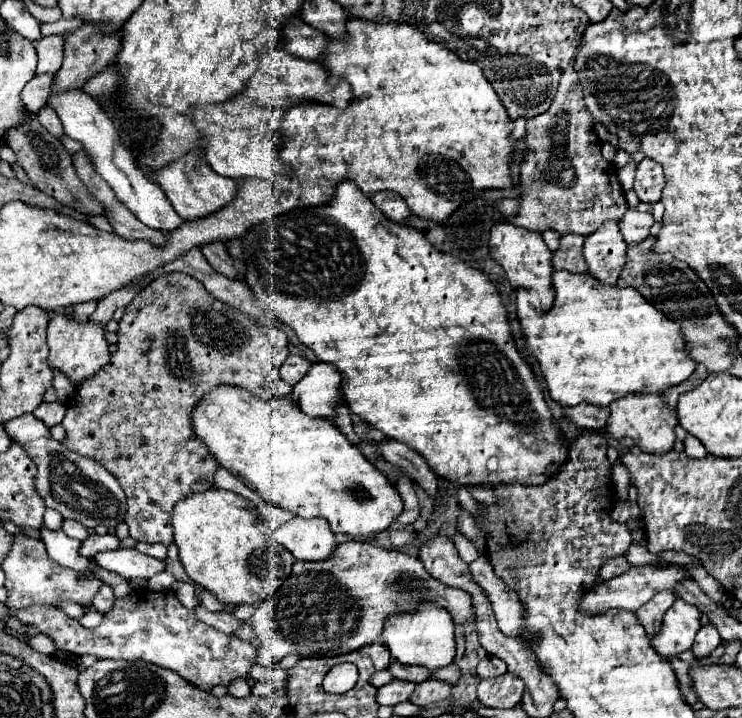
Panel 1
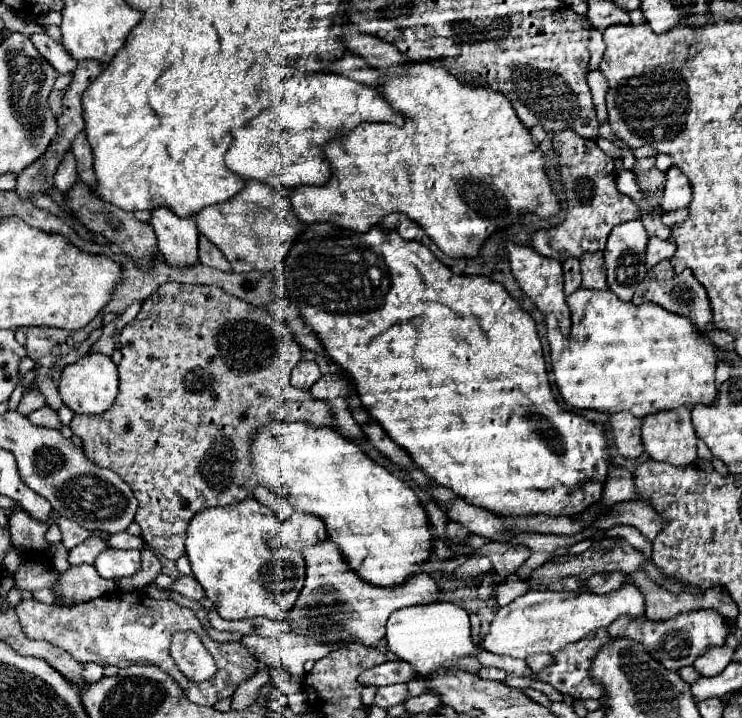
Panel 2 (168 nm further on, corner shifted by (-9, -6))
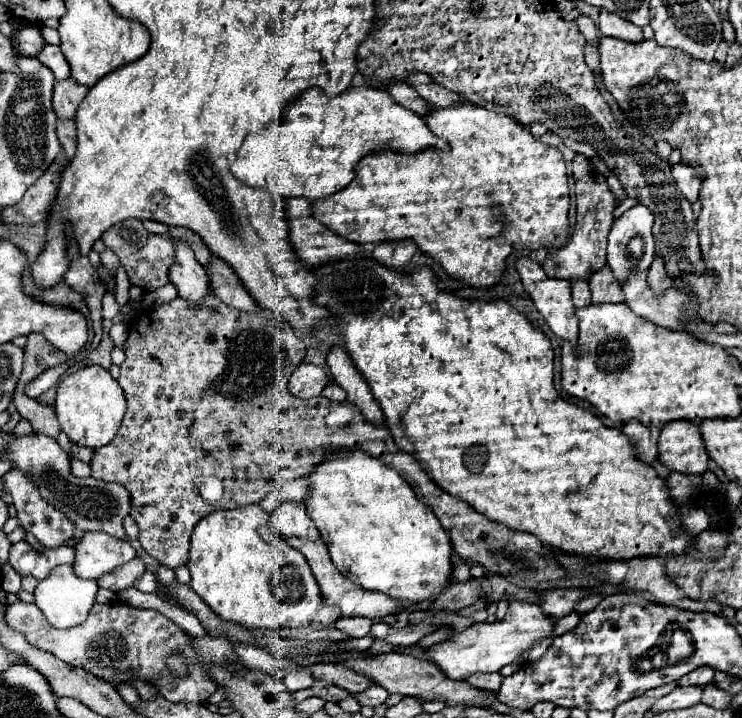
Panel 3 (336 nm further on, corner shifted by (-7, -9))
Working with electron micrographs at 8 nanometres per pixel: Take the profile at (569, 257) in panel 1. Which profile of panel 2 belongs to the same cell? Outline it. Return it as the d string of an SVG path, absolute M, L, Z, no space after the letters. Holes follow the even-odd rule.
M585 253L581 257L581 275L583 287L587 289L609 289L603 265L603 253Z

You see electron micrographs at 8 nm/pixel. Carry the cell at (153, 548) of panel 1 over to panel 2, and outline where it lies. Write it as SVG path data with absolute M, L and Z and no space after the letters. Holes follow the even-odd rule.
M143 549L139 573L135 573L135 577L125 577L115 583L117 583L117 589L121 589L121 591L137 591L137 589L147 587L159 573L161 573L161 563L159 563L157 555L153 551Z

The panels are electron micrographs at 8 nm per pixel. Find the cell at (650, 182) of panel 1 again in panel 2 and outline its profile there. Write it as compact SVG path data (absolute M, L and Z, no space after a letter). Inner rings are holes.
M671 167L667 171L667 183L665 183L661 203L663 203L665 211L683 209L683 207L687 207L691 203L691 183L681 173L681 169Z

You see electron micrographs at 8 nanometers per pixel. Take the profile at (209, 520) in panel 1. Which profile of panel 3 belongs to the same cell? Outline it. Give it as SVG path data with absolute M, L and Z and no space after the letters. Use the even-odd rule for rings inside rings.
M259 506L215 510L193 528L189 562L191 588L223 620L245 628L327 628L339 612L321 604L321 592L299 550L269 532L269 514Z

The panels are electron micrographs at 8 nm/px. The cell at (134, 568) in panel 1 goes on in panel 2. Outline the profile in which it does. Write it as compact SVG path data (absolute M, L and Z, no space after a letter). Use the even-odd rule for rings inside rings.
M103 549L99 553L99 557L95 559L93 567L97 569L97 573L105 579L121 579L121 577L131 577L139 567L141 567L141 559L139 559L139 551L137 549Z

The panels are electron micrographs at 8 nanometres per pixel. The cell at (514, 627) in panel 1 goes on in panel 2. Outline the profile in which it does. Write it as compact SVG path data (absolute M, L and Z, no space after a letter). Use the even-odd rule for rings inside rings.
M623 585L611 593L555 593L555 591L527 591L501 607L483 637L479 649L515 659L527 659L533 653L553 653L569 643L581 641L587 633L609 627L621 615L639 617L645 611L643 593L635 585Z

